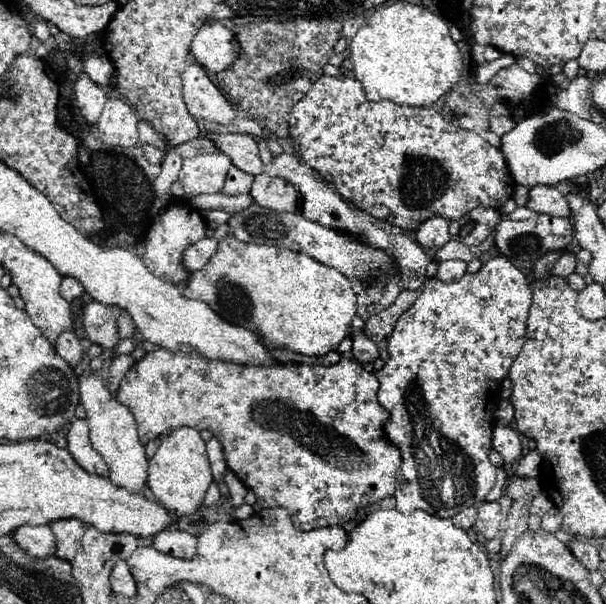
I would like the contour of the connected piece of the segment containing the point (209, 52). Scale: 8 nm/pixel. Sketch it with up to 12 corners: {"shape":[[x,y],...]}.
{"shape":[[206,23],[192,55],[220,73],[238,57],[238,43],[222,23]]}

